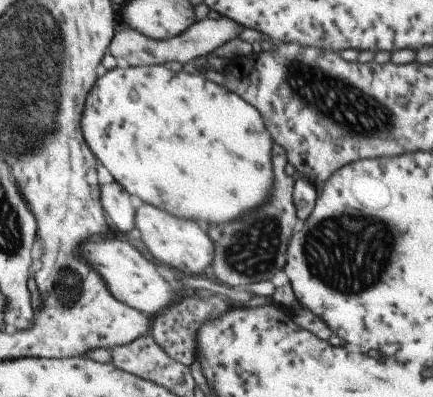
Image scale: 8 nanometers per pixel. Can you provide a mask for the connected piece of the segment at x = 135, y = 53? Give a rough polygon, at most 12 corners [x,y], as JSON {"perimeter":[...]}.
{"perimeter":[[209,17],[168,40],[123,26],[111,54],[121,66],[191,62],[245,31]]}

